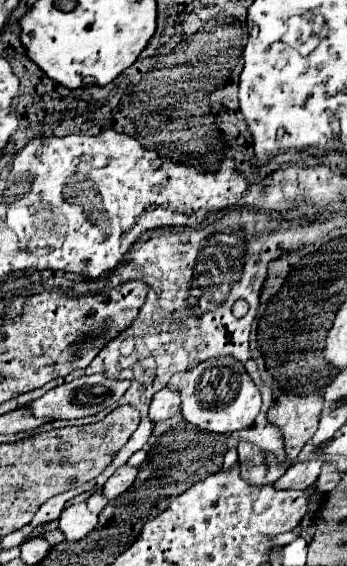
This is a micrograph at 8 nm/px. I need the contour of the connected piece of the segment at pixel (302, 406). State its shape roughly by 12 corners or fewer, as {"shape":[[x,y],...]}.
{"shape":[[281,395],[267,411],[295,461],[315,435],[323,395]]}

